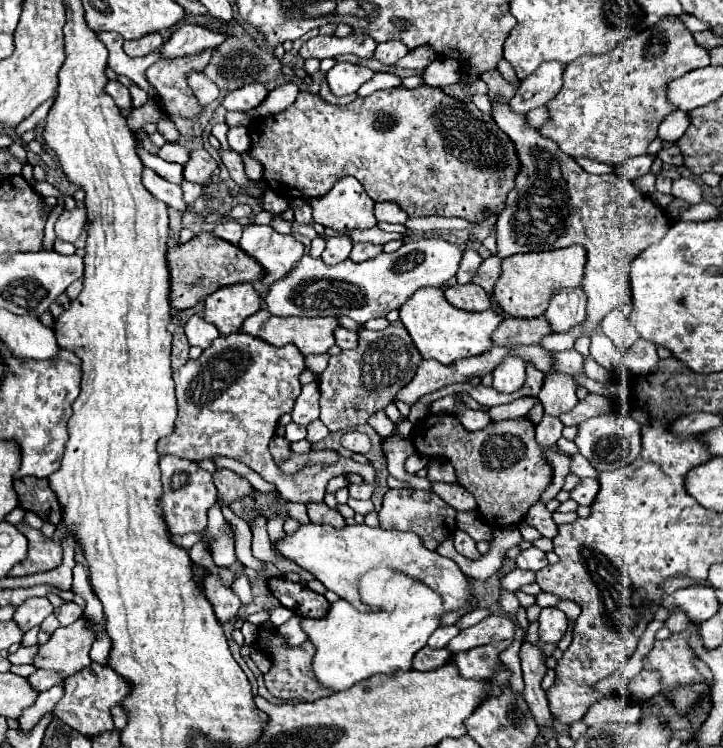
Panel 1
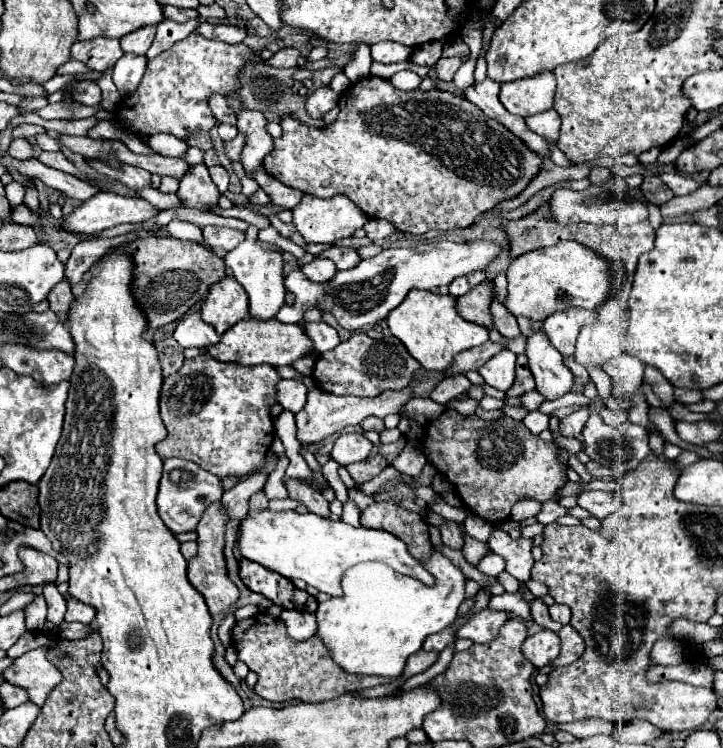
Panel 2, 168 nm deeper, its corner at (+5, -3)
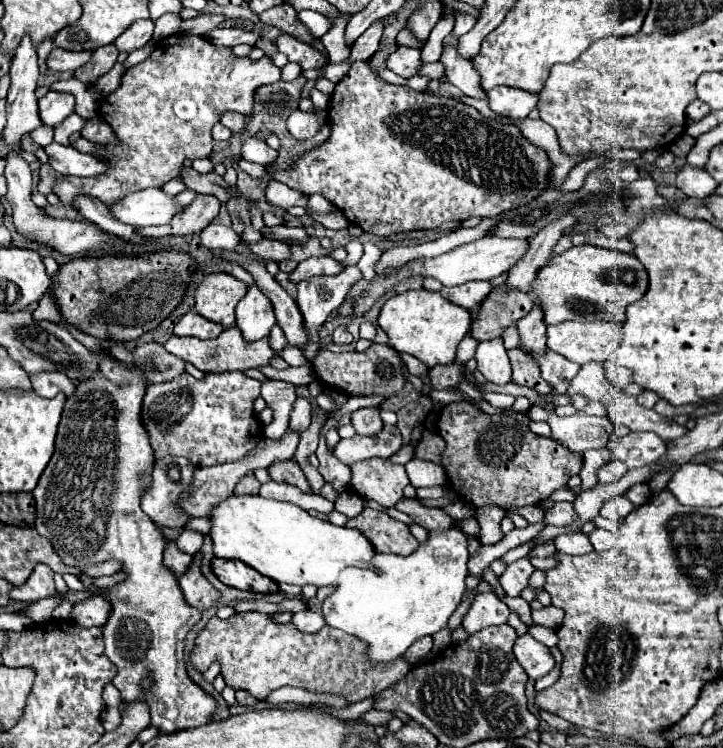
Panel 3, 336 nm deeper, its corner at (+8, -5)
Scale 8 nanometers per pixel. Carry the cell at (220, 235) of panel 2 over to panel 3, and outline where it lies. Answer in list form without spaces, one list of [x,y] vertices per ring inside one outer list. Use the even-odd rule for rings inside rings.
[[[210,223],[206,229],[202,229],[200,241],[202,241],[202,245],[204,245],[206,249],[210,249],[210,251],[216,251],[216,249],[234,251],[236,245],[242,241],[242,237],[240,237],[232,227]]]

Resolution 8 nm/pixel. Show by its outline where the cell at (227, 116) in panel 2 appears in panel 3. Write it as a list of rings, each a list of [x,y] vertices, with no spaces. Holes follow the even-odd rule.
[[[226,111],[226,113],[222,113],[222,119],[220,119],[230,131],[234,131],[234,133],[240,133],[242,129],[244,129],[244,115],[240,115],[240,113],[234,113],[234,111]]]

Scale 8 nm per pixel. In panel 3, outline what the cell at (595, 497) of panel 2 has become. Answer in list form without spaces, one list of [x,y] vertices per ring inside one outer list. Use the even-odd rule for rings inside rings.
[[[620,495],[620,497],[612,497],[612,499],[604,501],[602,507],[600,507],[600,515],[618,523],[618,521],[624,519],[632,509],[634,509],[634,505],[632,505],[626,497]]]

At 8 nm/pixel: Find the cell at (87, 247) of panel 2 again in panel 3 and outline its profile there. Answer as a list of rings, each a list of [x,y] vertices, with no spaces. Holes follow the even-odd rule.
[[[196,195],[196,199],[184,207],[180,213],[174,215],[174,219],[168,225],[156,225],[156,227],[142,227],[138,233],[142,237],[166,237],[166,235],[192,235],[196,231],[202,231],[212,223],[212,219],[220,211],[220,201],[214,195]]]

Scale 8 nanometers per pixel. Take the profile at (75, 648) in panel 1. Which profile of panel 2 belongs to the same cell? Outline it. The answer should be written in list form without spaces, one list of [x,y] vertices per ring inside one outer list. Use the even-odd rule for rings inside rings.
[[[33,649],[15,659],[13,665],[3,671],[3,679],[25,689],[29,693],[29,701],[41,707],[49,691],[61,681],[61,673],[57,665],[47,661],[45,649]]]

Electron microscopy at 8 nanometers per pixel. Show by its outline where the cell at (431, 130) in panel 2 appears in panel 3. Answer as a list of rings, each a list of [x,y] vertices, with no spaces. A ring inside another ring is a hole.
[[[366,61],[354,63],[336,85],[328,111],[332,127],[328,141],[306,151],[286,169],[274,169],[274,165],[268,165],[268,169],[276,181],[290,189],[326,197],[352,225],[358,225],[366,233],[396,235],[436,229],[448,221],[462,223],[470,217],[494,217],[526,205],[548,187],[550,163],[546,161],[546,153],[530,145],[516,127],[486,119],[458,99],[384,83]]]

